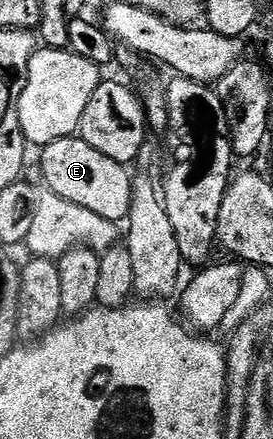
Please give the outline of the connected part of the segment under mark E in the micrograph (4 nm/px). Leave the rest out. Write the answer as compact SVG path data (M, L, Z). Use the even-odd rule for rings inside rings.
M80 135L56 139L56 143L45 146L41 153L40 168L46 180L45 188L56 191L56 195L68 199L68 203L80 203L80 207L96 211L96 215L109 221L122 223L129 218L132 177L126 174L127 166L123 162L100 155L100 151L88 147Z

